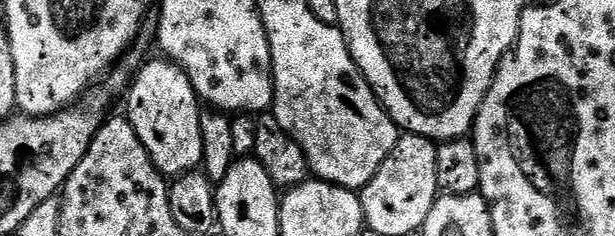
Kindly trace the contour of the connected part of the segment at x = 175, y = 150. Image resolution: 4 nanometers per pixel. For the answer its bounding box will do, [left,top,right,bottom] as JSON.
[124,59,203,178]

